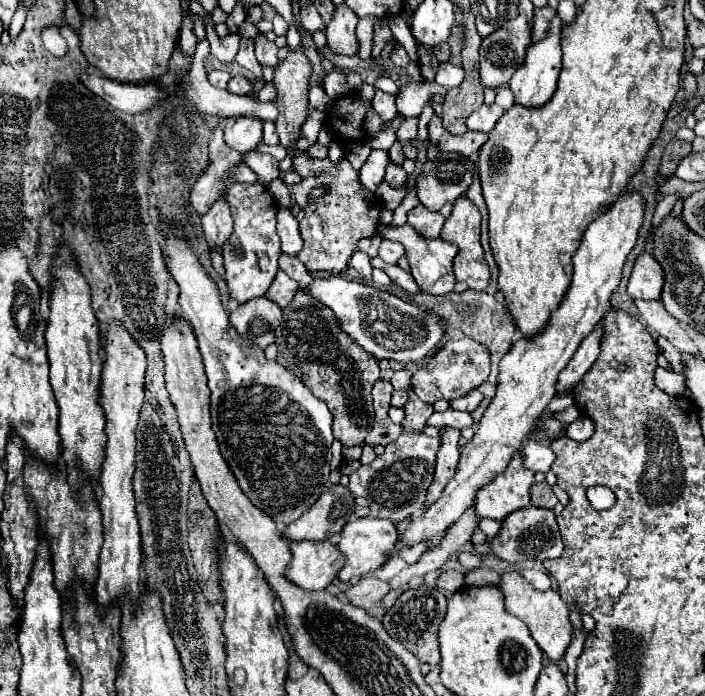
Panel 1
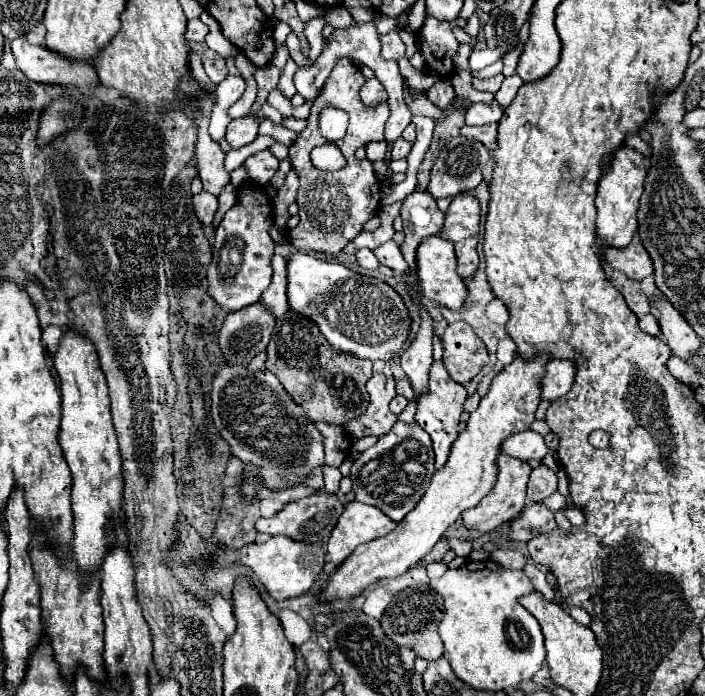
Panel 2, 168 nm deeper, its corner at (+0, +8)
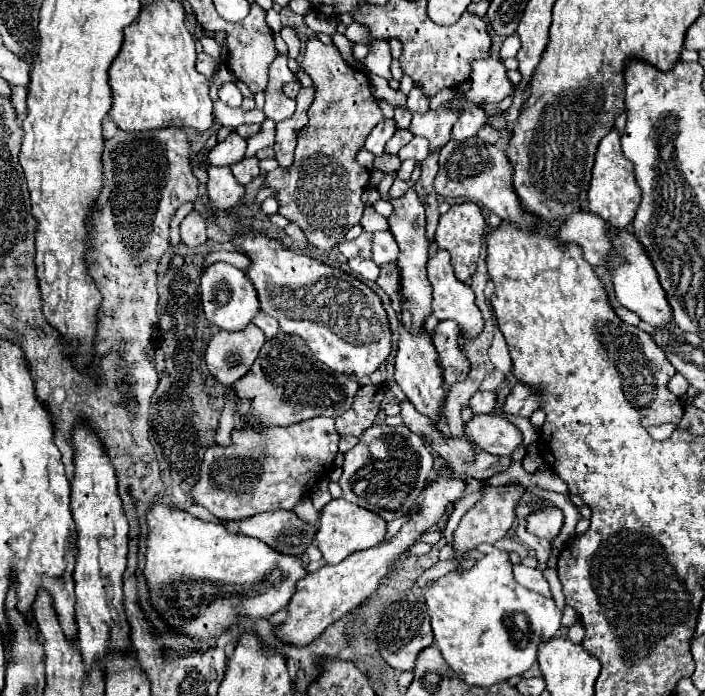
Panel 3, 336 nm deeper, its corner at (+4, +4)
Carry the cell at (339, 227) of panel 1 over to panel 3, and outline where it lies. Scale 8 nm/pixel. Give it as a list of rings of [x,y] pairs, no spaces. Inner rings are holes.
[[[311,38],[307,42],[301,68],[305,74],[309,74],[313,88],[315,88],[315,98],[307,110],[309,122],[299,130],[297,136],[297,146],[295,146],[295,158],[291,168],[277,168],[271,170],[265,176],[265,184],[275,188],[277,194],[275,198],[279,200],[279,214],[285,216],[287,220],[295,222],[301,226],[305,232],[307,240],[321,248],[321,250],[331,250],[345,238],[345,224],[359,224],[365,204],[361,202],[361,194],[369,184],[371,172],[355,162],[357,152],[363,148],[365,138],[369,132],[377,126],[379,120],[383,120],[383,112],[377,106],[377,100],[373,98],[369,90],[369,76],[365,72],[359,72],[351,68],[349,64],[343,62],[339,56],[339,50],[335,46],[325,46],[319,38]]]

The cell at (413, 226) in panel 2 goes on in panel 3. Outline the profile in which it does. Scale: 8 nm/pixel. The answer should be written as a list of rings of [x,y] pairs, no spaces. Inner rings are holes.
[[[409,188],[399,198],[391,198],[389,202],[393,204],[393,214],[387,218],[387,222],[389,222],[389,230],[393,232],[393,236],[399,244],[399,250],[401,250],[401,254],[397,258],[397,266],[403,276],[403,298],[405,298],[405,302],[409,302],[407,314],[403,314],[403,322],[407,322],[407,326],[411,326],[411,330],[417,330],[419,322],[423,322],[433,312],[431,310],[431,284],[429,284],[427,272],[425,272],[427,248],[429,248],[429,242],[425,238],[425,208],[413,188]]]

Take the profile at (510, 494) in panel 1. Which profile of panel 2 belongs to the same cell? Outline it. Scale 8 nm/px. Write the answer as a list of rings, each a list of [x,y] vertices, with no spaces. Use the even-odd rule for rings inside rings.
[[[499,454],[497,466],[499,466],[499,474],[497,474],[497,482],[491,488],[491,492],[479,502],[479,506],[473,506],[471,510],[463,512],[463,524],[467,528],[489,532],[489,530],[517,518],[517,514],[525,506],[525,488],[527,488],[527,480],[529,480],[529,474],[531,474],[533,468],[527,462],[515,460],[515,458],[507,456],[507,454]]]

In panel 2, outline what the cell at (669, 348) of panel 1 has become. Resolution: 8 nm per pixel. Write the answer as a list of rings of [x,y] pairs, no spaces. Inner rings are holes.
[[[653,314],[641,316],[641,318],[639,318],[639,326],[641,326],[641,328],[647,332],[647,334],[651,334],[651,336],[659,336],[659,334],[661,334],[659,322],[657,322],[657,318],[655,318]]]

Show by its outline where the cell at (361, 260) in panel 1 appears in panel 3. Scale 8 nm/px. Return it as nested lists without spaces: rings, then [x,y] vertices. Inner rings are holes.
[[[355,258],[355,260],[349,260],[349,268],[351,268],[351,272],[355,272],[359,278],[369,280],[369,282],[375,282],[377,276],[379,276],[379,266],[377,266],[373,260]]]

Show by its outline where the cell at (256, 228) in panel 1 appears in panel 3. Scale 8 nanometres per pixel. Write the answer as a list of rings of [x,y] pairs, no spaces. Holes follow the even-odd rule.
[[[217,262],[205,268],[201,276],[201,302],[203,302],[207,320],[227,332],[245,330],[245,326],[259,312],[259,300],[257,300],[255,288],[251,286],[251,280],[245,276],[243,270],[233,268],[231,264],[225,264],[225,262]]]

